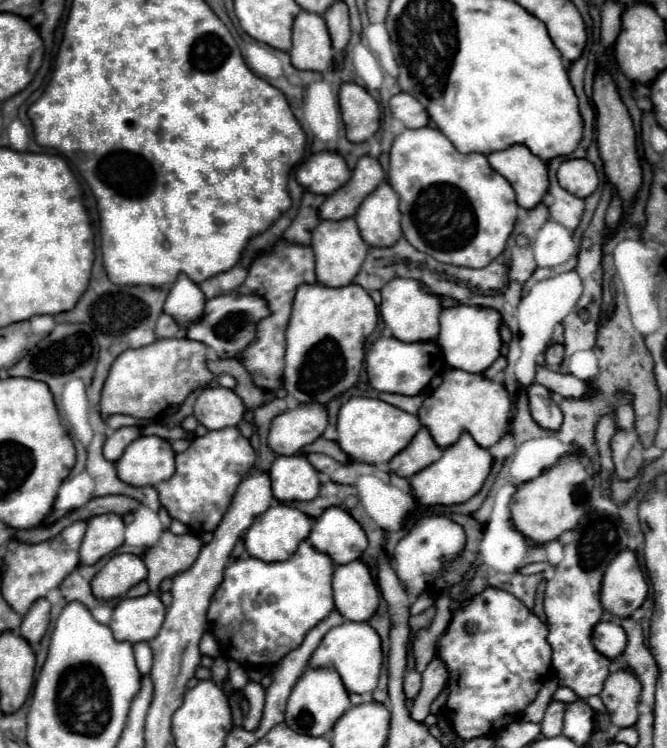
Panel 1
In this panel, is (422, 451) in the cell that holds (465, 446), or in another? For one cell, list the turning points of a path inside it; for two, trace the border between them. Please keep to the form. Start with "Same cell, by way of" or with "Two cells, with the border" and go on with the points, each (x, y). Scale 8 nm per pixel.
Two cells, with the border (409, 479), (418, 471), (424, 469), (424, 467), (428, 467), (428, 465), (432, 465), (432, 463), (440, 459), (443, 455), (443, 448)

